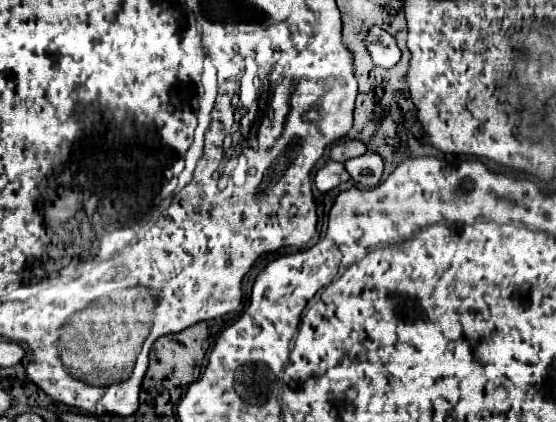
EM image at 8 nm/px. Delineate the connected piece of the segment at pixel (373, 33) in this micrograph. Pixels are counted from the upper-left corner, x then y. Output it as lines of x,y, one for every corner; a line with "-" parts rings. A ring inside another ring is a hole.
380,27
370,29
370,33
366,37
366,47
368,47
374,63
378,67
384,67
384,69
394,67
402,55
398,45
396,45
396,39

